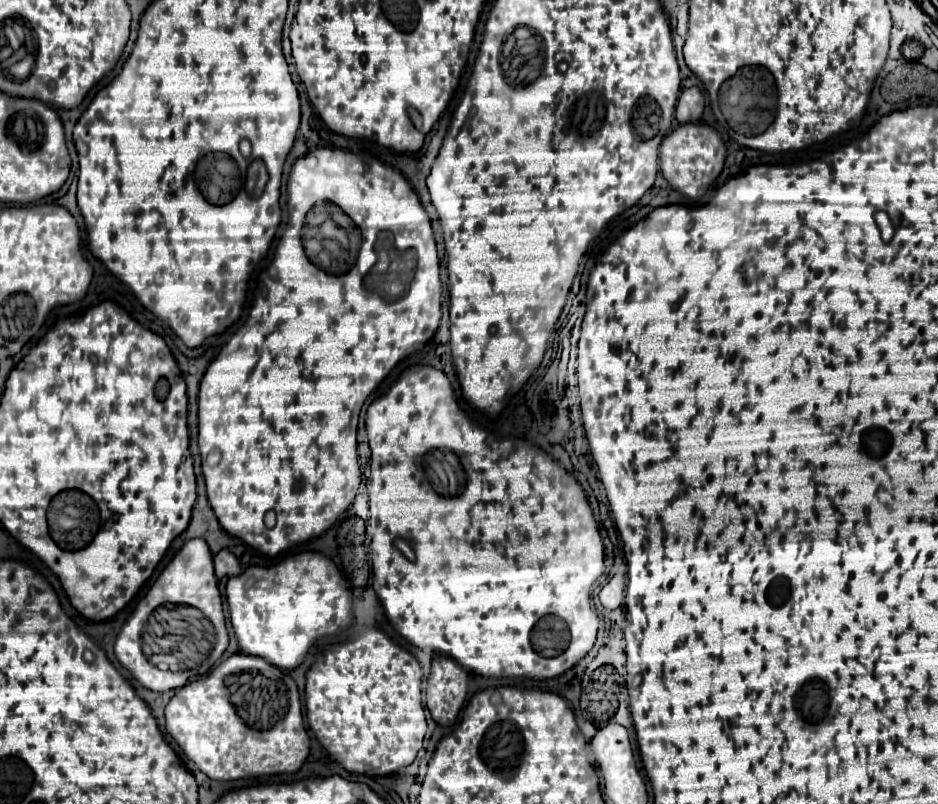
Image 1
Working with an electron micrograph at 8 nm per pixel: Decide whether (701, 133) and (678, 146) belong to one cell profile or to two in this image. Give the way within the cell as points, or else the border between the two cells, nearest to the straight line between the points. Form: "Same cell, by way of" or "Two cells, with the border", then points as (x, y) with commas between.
Same cell, by way of (693, 149)

